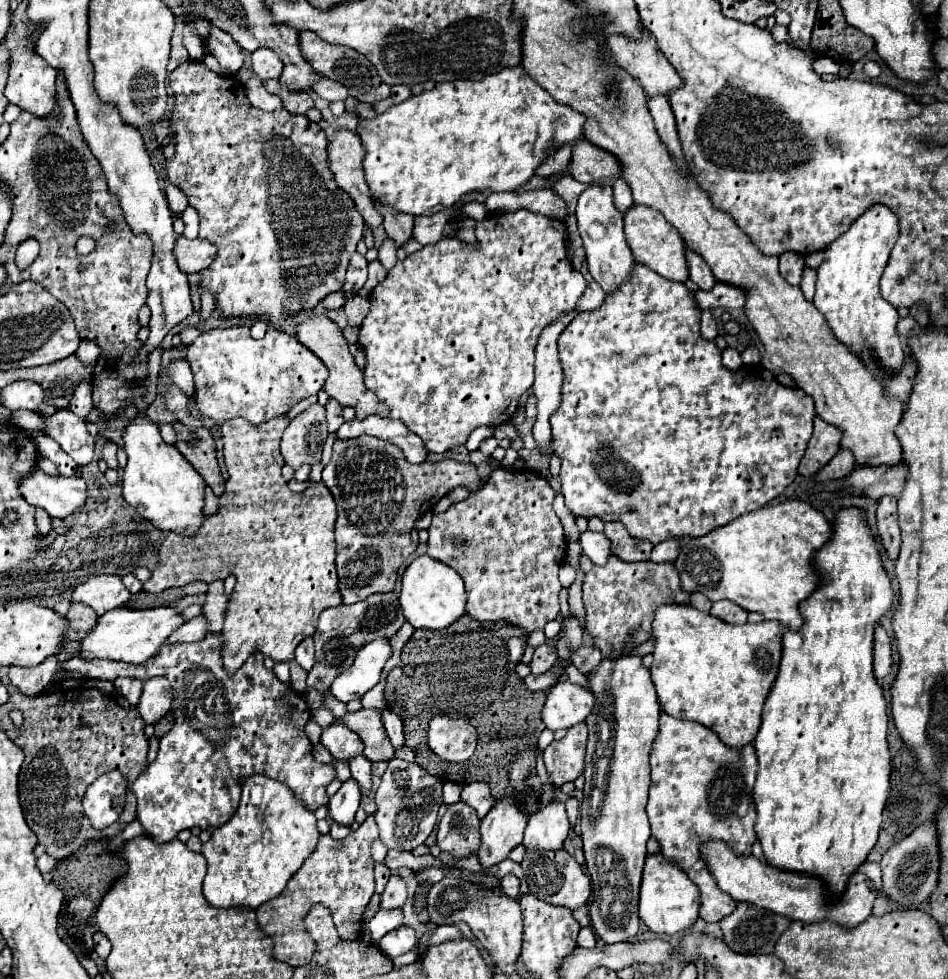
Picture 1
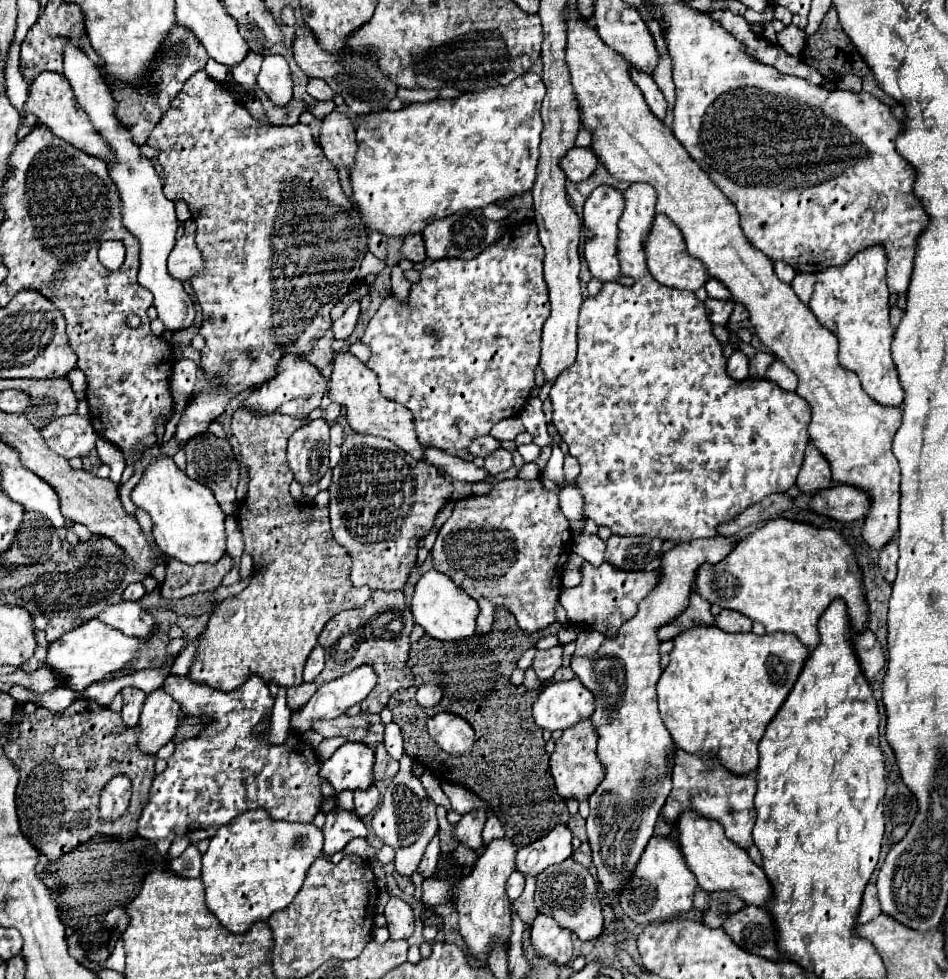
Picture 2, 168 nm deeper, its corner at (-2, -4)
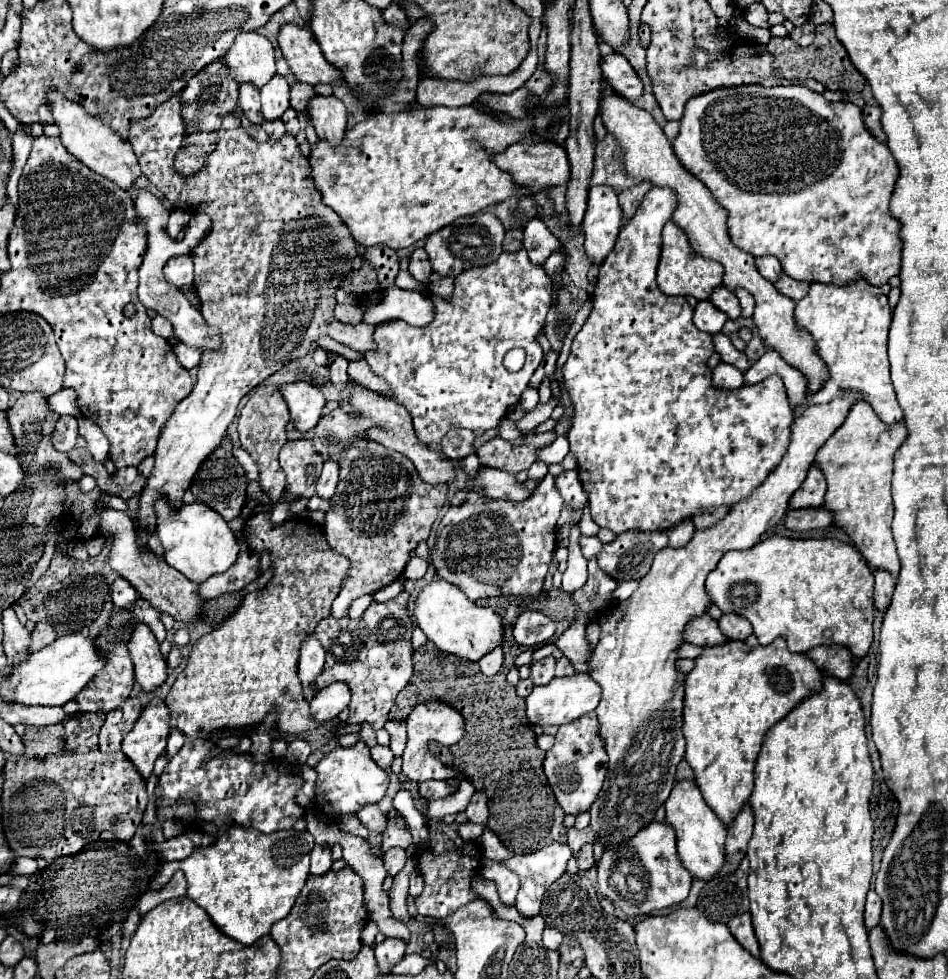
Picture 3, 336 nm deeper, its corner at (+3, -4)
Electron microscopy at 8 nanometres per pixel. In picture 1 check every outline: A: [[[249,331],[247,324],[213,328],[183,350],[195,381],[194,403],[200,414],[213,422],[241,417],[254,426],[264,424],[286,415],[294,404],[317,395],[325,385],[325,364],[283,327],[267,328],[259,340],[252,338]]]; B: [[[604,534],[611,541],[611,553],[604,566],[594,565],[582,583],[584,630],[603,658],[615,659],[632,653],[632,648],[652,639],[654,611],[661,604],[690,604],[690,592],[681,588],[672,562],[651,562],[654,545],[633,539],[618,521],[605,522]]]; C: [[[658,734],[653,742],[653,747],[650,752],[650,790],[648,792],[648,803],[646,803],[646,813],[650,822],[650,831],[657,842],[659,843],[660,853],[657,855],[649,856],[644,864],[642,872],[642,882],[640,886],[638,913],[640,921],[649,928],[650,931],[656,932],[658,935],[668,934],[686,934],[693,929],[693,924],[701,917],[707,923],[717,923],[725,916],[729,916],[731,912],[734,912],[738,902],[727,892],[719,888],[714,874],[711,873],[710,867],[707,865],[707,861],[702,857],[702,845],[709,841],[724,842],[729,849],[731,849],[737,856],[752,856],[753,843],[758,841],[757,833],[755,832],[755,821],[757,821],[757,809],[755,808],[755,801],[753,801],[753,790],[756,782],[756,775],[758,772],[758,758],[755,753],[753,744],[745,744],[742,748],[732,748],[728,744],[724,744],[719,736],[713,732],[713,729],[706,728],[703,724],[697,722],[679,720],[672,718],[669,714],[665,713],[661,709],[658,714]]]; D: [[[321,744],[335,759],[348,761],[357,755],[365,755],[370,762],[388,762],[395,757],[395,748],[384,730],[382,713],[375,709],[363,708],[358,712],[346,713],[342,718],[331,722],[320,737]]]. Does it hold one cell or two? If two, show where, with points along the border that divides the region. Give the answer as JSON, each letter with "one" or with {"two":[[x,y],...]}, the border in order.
{"A":"one","B":{"two":[[612,555],[616,555],[623,561],[628,562],[649,559]]},"C":{"two":[[659,853],[670,859],[699,890],[700,908],[698,914],[700,916]]},"D":{"two":[[337,721],[344,723],[360,737],[363,744],[363,753]]}}

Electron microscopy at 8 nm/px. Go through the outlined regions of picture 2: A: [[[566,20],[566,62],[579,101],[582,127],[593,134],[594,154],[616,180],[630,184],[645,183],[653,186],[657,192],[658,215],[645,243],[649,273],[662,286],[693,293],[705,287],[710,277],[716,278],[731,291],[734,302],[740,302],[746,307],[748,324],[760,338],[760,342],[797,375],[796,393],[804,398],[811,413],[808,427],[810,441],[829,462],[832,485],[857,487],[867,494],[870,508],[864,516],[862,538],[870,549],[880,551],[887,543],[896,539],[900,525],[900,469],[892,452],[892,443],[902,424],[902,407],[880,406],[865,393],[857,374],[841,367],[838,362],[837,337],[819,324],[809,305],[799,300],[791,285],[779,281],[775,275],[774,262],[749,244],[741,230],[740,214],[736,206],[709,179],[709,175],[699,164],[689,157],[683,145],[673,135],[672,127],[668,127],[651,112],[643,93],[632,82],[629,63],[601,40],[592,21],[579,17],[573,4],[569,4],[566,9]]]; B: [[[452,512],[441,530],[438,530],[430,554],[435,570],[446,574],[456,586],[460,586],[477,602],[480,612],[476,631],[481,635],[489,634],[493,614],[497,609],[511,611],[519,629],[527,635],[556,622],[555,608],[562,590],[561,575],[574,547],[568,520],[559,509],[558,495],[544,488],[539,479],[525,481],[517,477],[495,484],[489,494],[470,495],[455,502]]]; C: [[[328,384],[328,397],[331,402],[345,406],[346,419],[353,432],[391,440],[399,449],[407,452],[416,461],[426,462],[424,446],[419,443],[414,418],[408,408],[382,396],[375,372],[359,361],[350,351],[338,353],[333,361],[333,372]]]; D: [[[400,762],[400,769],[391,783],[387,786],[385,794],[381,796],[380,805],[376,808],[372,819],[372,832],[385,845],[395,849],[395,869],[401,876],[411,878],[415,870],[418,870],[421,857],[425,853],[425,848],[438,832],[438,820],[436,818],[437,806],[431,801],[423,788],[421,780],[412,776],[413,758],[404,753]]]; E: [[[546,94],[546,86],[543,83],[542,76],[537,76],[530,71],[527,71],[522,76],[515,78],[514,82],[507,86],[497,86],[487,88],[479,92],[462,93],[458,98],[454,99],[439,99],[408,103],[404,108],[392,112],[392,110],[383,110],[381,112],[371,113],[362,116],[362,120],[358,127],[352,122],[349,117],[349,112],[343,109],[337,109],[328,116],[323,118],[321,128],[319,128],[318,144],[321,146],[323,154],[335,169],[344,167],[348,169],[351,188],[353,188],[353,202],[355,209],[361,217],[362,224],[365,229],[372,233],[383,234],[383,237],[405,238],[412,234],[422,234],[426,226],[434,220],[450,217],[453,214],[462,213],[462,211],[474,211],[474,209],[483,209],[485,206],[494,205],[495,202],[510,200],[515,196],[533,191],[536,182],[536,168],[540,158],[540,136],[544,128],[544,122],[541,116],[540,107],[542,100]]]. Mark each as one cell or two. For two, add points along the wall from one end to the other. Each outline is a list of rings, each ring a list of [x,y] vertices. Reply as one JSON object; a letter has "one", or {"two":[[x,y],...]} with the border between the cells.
{"A":{"two":[[658,215],[666,215],[678,227],[686,249],[704,264],[710,276]]},"B":"one","C":"one","D":"one","E":{"two":[[356,127],[355,140],[357,148],[354,160],[348,168]]}}

